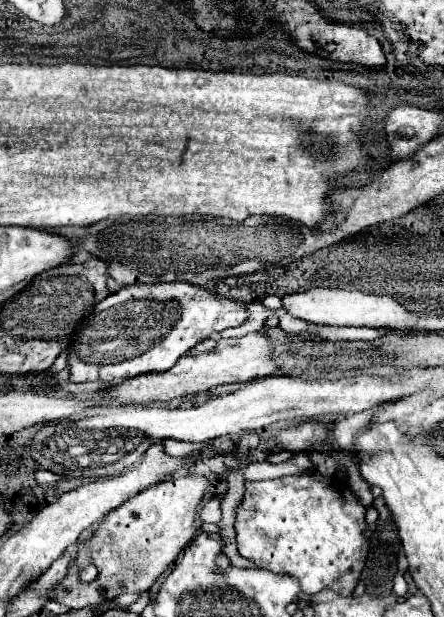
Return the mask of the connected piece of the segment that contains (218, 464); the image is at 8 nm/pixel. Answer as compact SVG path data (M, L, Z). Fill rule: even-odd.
M223 453L217 455L217 457L213 457L213 459L207 459L207 465L209 465L209 469L211 469L213 473L217 473L219 477L225 477L227 467L225 467L225 455L223 455Z

